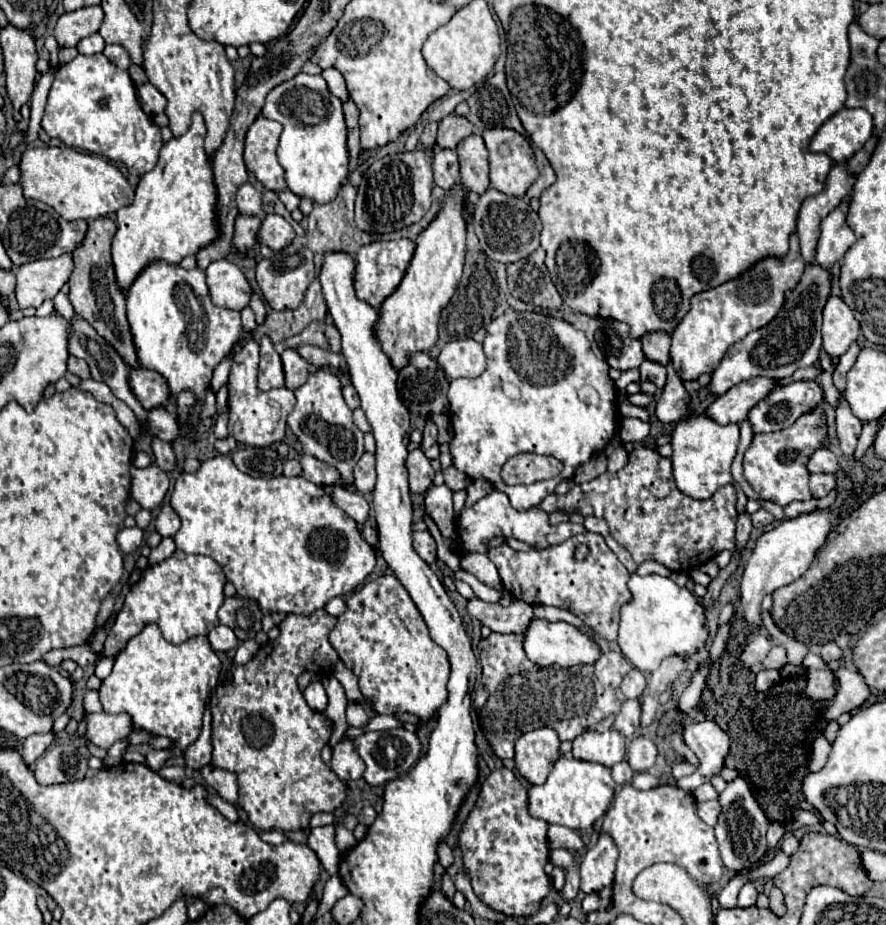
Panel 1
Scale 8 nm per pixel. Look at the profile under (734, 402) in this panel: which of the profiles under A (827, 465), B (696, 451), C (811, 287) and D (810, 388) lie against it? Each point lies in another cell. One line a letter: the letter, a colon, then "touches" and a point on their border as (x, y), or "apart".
A: apart
B: touches (718, 422)
C: touches (745, 381)
D: touches (760, 400)

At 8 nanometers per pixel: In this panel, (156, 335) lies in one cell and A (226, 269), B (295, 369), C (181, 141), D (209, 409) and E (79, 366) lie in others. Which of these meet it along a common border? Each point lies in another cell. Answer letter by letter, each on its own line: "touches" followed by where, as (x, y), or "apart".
A: touches (212, 300)
B: apart
C: touches (146, 265)
D: touches (205, 394)
E: apart

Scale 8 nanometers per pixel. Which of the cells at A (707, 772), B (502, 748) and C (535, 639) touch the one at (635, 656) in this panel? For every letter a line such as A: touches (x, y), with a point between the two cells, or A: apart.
A: apart
B: touches (624, 656)
C: apart

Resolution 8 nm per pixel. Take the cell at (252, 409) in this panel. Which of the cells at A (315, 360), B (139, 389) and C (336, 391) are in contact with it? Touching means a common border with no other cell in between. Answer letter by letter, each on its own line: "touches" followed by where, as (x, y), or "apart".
A: apart
B: apart
C: touches (292, 408)

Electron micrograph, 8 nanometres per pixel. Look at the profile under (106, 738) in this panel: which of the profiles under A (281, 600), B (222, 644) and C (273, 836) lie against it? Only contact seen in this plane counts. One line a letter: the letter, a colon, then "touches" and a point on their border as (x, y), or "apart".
A: apart
B: apart
C: apart

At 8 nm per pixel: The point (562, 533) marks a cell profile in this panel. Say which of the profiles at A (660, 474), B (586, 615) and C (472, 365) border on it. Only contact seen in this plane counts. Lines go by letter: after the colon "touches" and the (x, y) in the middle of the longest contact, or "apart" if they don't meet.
A: touches (543, 510)
B: touches (561, 541)
C: apart

